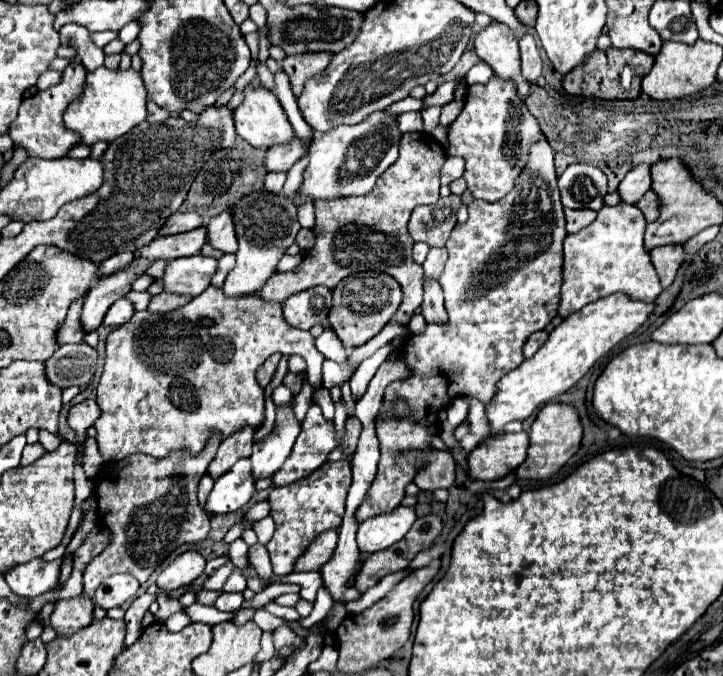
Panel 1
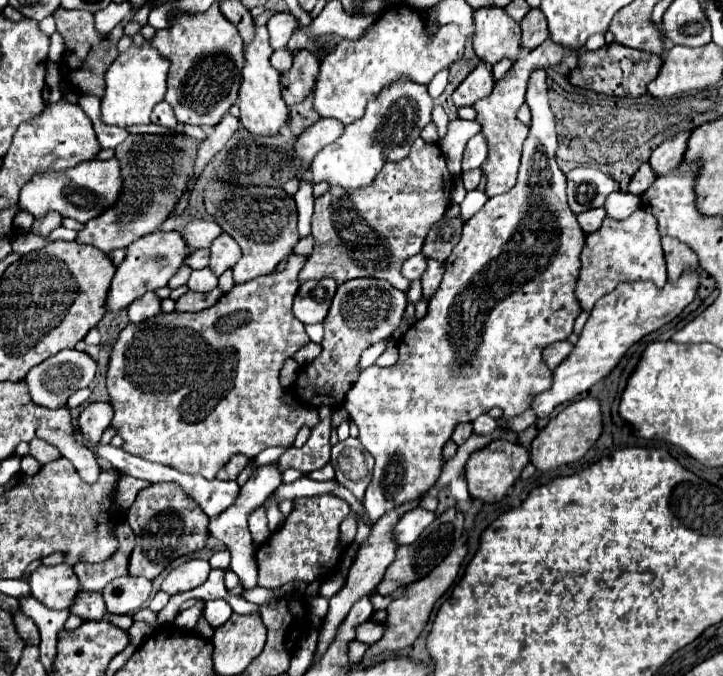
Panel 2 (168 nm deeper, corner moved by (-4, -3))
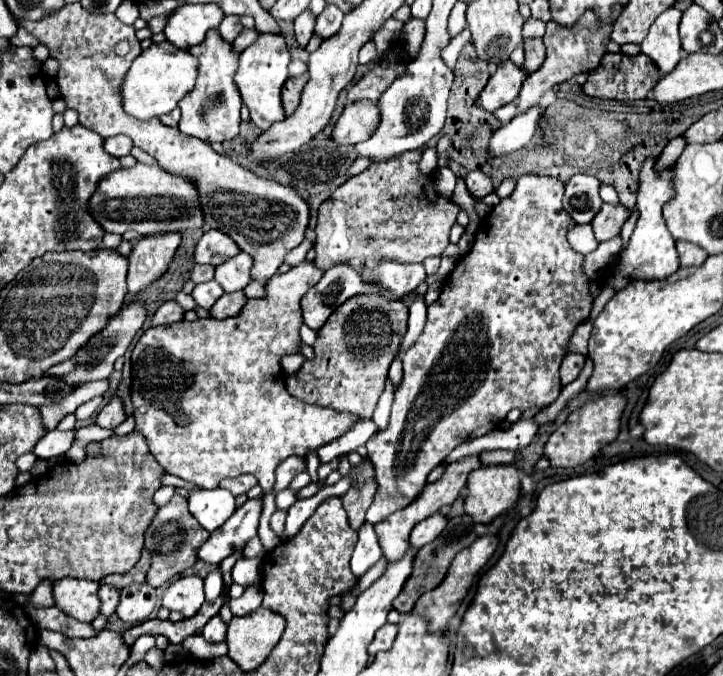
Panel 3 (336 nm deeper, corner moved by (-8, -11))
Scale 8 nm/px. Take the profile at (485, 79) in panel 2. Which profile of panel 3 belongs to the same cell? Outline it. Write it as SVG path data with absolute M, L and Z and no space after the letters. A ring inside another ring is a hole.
M512 61L500 63L496 73L490 77L488 85L480 93L478 107L484 107L486 111L496 111L498 107L512 103L520 93L524 79L526 79L524 67L518 67Z

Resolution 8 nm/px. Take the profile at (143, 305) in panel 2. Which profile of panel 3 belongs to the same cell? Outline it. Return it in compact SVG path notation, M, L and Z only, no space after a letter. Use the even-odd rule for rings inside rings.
M166 301L154 315L152 325L168 325L168 323L178 323L184 319L184 309L176 301Z

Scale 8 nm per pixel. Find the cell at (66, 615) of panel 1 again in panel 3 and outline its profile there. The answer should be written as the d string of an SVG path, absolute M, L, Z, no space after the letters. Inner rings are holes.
M100 583L100 599L102 599L100 613L102 615L114 615L116 607L120 603L120 591L116 587L108 587L108 585Z

